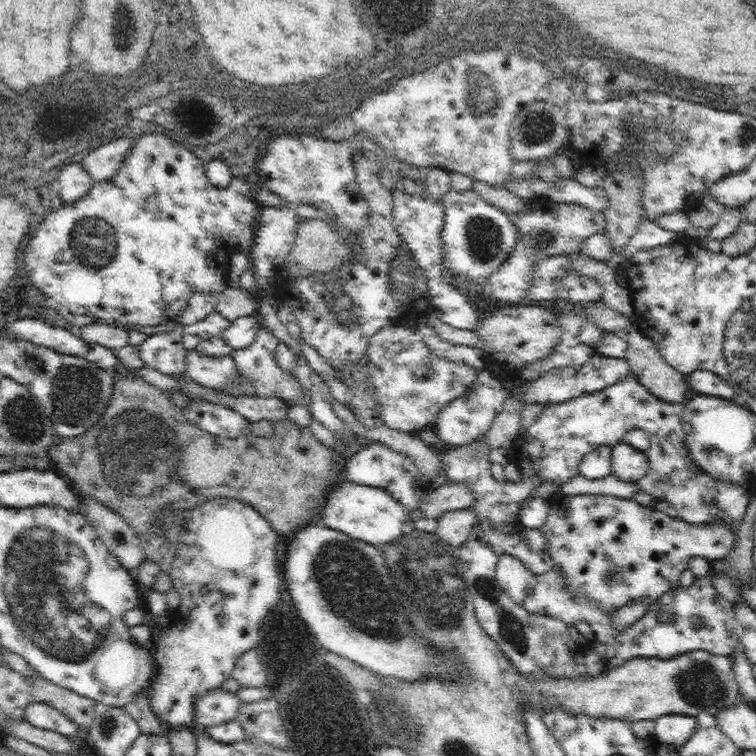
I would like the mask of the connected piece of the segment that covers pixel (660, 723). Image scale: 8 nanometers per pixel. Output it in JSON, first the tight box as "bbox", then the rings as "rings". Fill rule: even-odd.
{"bbox":[654,714,699,746],"rings":[[[673,714],[658,717],[654,724],[654,738],[666,744],[682,746],[694,734],[699,722],[694,716]]]}

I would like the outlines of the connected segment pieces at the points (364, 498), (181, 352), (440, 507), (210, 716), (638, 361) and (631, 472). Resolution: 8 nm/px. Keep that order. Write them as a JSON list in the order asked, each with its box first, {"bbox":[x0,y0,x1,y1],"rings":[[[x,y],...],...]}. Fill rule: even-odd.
[{"bbox":[322,478,412,546],"rings":[[[346,478],[326,496],[326,506],[322,510],[326,526],[350,535],[352,538],[370,543],[374,546],[384,546],[398,540],[405,531],[406,524],[412,524],[410,514],[400,501],[382,488],[354,484]]]},{"bbox":[137,322,189,379],"rings":[[[176,322],[172,330],[150,335],[137,346],[138,356],[143,360],[144,366],[154,368],[161,373],[168,374],[176,379],[186,378],[183,374],[185,369],[185,356],[189,351],[183,345],[183,325]]]},{"bbox":[420,481,474,519],"rings":[[[446,481],[423,496],[420,509],[424,516],[437,519],[445,512],[470,508],[472,502],[474,491],[468,483]]]},{"bbox":[195,686,242,728],"rings":[[[221,686],[208,690],[201,697],[195,698],[195,723],[208,728],[230,722],[236,719],[242,705],[236,693],[223,690]]]},{"bbox":[624,324,688,403],"rings":[[[635,324],[630,325],[630,328],[626,332],[628,339],[626,341],[627,346],[624,352],[624,358],[628,361],[631,373],[635,376],[635,379],[652,394],[655,394],[656,398],[663,400],[663,402],[684,403],[688,387],[688,381],[685,378],[686,374],[670,366],[658,352],[654,341],[651,338],[646,338]]]},{"bbox":[612,442,649,483],"rings":[[[622,442],[612,447],[612,474],[620,480],[635,483],[649,470],[645,451]]]}]

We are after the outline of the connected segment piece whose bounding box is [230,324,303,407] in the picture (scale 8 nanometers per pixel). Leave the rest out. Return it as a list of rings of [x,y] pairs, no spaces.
[[[260,324],[260,328],[256,331],[256,336],[253,338],[250,346],[232,349],[230,355],[240,374],[252,379],[258,396],[281,398],[290,407],[294,404],[300,404],[303,399],[303,392],[297,377],[291,374],[291,372],[282,370],[275,361],[273,354],[279,342],[280,340],[271,333],[268,327]]]

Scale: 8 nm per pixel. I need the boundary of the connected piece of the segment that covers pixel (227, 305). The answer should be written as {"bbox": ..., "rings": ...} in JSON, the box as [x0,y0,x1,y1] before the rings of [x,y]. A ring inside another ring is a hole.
{"bbox":[216,284,257,321],"rings":[[[228,284],[217,294],[216,309],[229,321],[248,315],[256,316],[257,304],[252,293],[244,287]]]}

